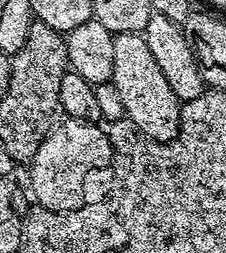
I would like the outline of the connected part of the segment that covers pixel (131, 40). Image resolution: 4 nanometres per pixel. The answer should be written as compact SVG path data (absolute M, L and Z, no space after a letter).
M143 33L114 34L114 72L110 83L116 89L116 98L120 101L123 117L136 125L140 134L145 134L155 142L174 140L180 127L181 102L170 88L166 76L158 69Z

